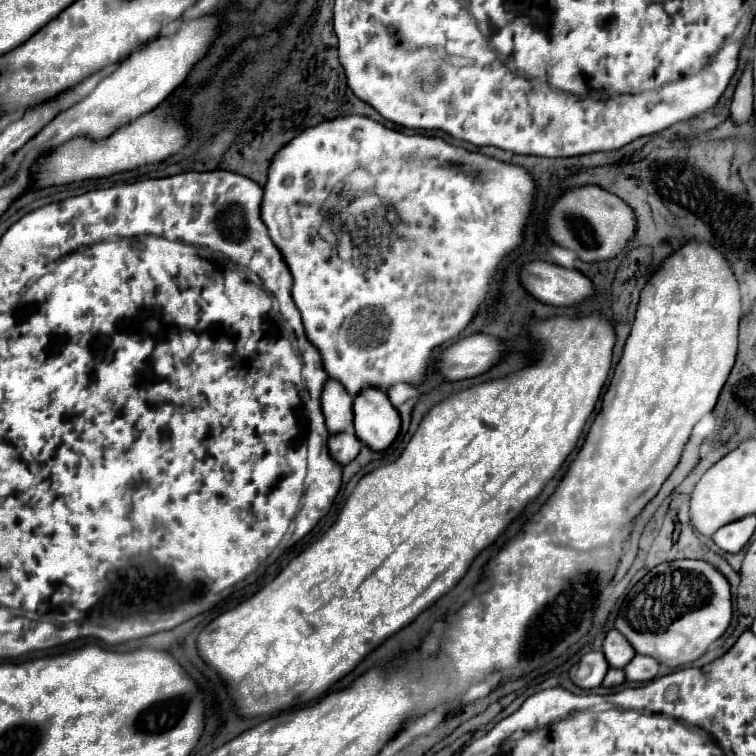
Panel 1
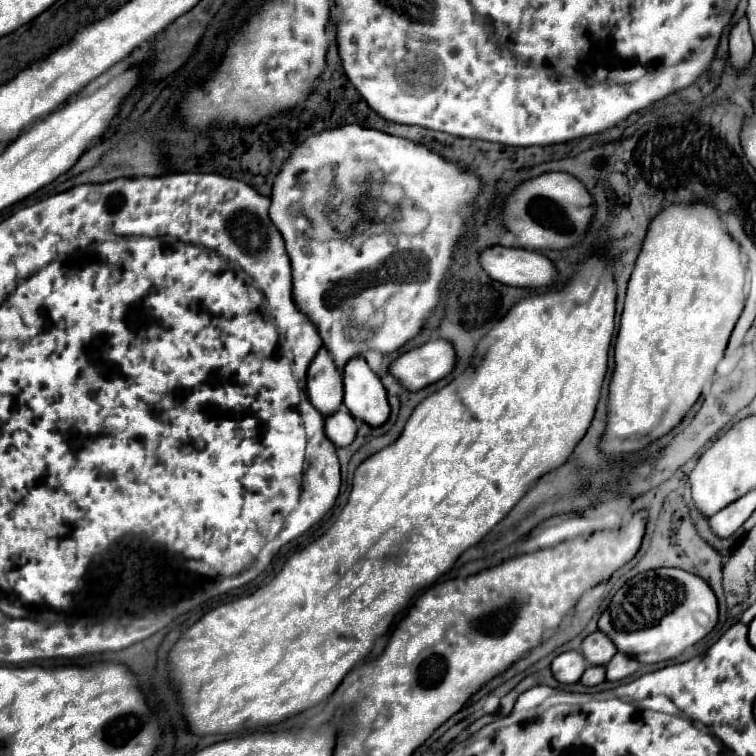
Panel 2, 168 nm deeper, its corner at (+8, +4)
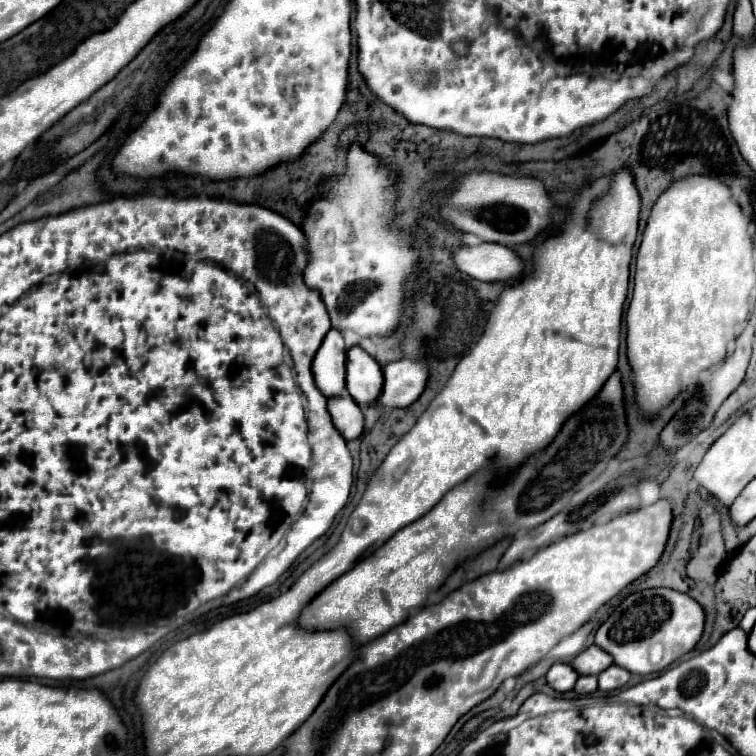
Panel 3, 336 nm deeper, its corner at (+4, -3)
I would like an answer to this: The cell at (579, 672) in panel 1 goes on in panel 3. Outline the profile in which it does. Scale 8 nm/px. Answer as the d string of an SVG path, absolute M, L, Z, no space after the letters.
M554 664L546 674L548 684L558 692L574 690L574 684L578 678L580 678L580 674L576 674L570 664Z

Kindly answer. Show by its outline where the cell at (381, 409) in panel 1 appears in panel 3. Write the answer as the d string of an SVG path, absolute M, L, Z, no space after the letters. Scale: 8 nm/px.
M360 346L348 350L346 388L360 406L372 406L382 392L382 368Z

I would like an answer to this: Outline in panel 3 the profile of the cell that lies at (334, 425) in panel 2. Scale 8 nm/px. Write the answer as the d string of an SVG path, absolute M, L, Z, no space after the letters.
M342 394L340 398L328 400L328 412L336 430L344 436L344 440L356 440L364 432L364 418L360 406L352 400L350 394Z

